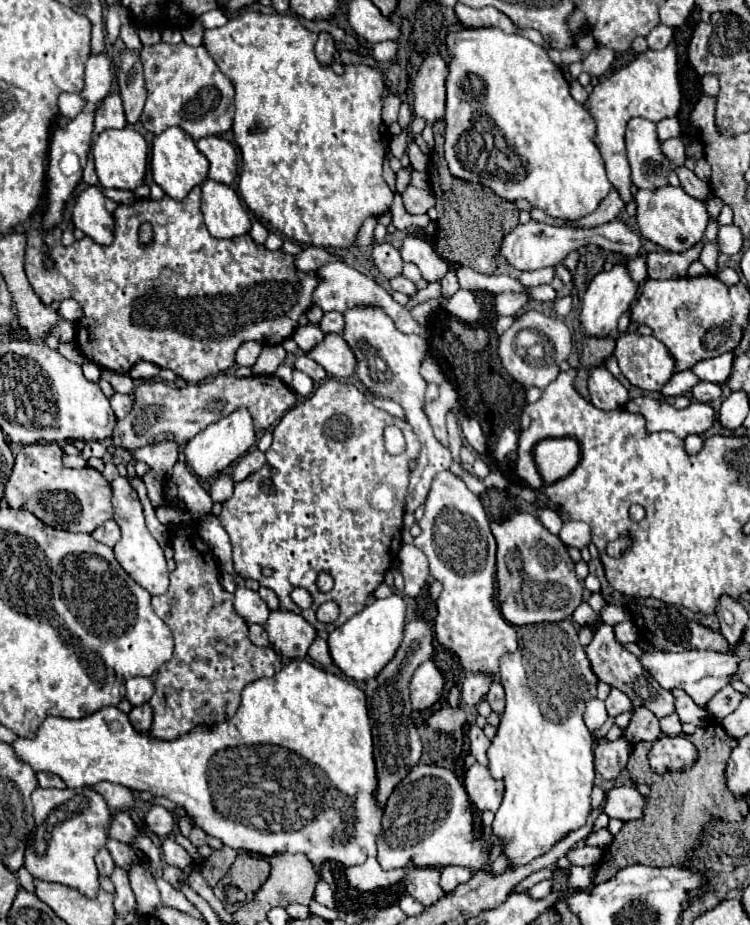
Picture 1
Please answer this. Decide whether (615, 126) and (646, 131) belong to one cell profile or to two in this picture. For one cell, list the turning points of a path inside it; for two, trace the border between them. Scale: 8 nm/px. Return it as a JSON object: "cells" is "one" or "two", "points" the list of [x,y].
{"cells":"two","points":[[633,185],[625,145],[626,124],[628,120],[635,117],[645,118],[656,123]]}

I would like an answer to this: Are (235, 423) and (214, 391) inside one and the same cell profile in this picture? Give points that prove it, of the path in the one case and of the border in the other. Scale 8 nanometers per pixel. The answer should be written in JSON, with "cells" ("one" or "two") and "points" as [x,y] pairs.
{"cells":"two","points":[[206,429],[210,424],[223,420],[236,410],[246,409],[252,415],[254,430],[258,436]]}

